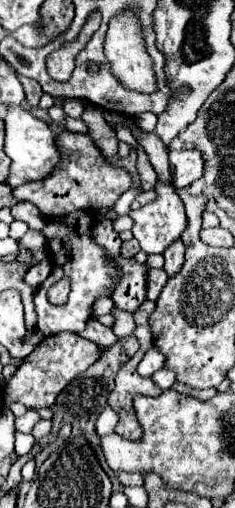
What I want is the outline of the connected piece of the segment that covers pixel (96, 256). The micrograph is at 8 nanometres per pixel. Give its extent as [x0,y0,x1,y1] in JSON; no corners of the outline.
[34,216,120,336]

